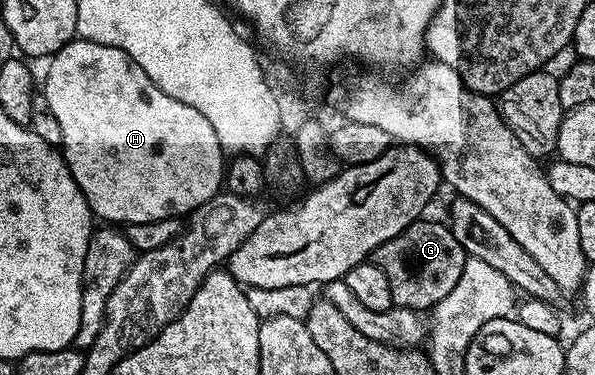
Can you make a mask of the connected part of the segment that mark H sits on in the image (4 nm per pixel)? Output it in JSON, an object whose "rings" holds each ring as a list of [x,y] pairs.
{"rings":[[[75,37],[72,42],[65,43],[55,55],[49,56],[46,67],[46,91],[44,90],[44,106],[50,110],[52,117],[60,125],[60,137],[62,138],[60,150],[62,158],[65,159],[76,185],[80,185],[80,193],[88,201],[90,210],[94,212],[99,220],[105,221],[110,225],[129,225],[131,223],[143,223],[144,221],[164,221],[165,219],[178,219],[179,217],[189,216],[200,205],[204,205],[209,199],[219,194],[224,187],[224,152],[220,141],[216,138],[216,133],[212,130],[212,121],[200,113],[200,109],[192,109],[192,105],[184,105],[184,101],[176,101],[176,97],[168,97],[120,49],[112,45],[100,45],[96,41],[88,41]]]}

